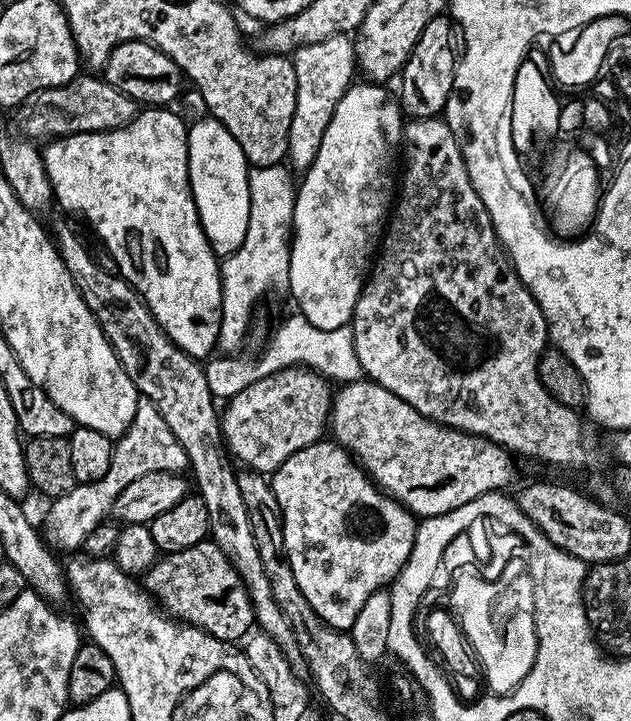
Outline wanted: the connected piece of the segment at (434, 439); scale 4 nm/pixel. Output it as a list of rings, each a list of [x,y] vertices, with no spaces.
[[[361,378],[345,383],[341,388],[344,389],[341,392],[339,389],[332,397],[331,439],[351,454],[380,491],[397,500],[413,516],[423,518],[458,510],[458,506],[466,506],[466,502],[482,494],[507,489],[507,484],[515,478],[517,461],[513,453],[502,446],[418,414],[410,402],[402,402],[398,394],[390,394],[390,390],[378,386],[373,380]]]

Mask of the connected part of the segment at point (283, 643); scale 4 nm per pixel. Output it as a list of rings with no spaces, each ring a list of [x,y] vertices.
[[[60,224],[56,232],[54,228],[54,243],[60,249],[60,257],[66,270],[70,270],[70,278],[78,294],[82,294],[82,302],[86,302],[90,314],[104,331],[122,370],[126,370],[130,382],[134,382],[137,393],[143,399],[154,402],[158,414],[162,414],[166,426],[170,426],[170,434],[174,434],[182,450],[186,450],[195,491],[202,498],[202,502],[206,502],[211,543],[223,550],[242,582],[248,587],[252,609],[256,615],[255,623],[261,631],[269,632],[275,638],[292,664],[292,669],[297,674],[303,673],[306,665],[300,654],[296,635],[290,622],[282,614],[278,602],[274,602],[270,578],[266,570],[262,570],[262,558],[258,558],[254,530],[250,530],[248,511],[242,503],[242,493],[238,490],[237,469],[230,463],[226,451],[226,441],[220,430],[221,413],[218,411],[217,401],[210,394],[207,371],[197,357],[188,356],[165,334],[152,311],[146,306],[144,297],[138,295],[123,276],[112,270],[107,272],[102,265],[96,264],[95,258],[88,253],[87,246],[80,244],[79,238],[72,233],[70,225]]]

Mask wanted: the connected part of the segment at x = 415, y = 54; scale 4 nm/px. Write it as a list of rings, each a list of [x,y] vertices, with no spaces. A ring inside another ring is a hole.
[[[447,15],[436,16],[426,25],[426,30],[418,34],[418,42],[414,42],[410,58],[398,73],[398,103],[409,117],[421,120],[440,116],[444,111],[458,71],[458,52],[452,49],[452,28],[454,32],[453,21]]]

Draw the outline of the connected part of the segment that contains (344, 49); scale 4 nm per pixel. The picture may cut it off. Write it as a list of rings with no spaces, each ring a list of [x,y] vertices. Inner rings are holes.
[[[348,36],[322,38],[322,42],[296,49],[291,53],[290,59],[296,75],[296,105],[294,118],[290,118],[286,160],[297,173],[303,174],[308,171],[314,158],[318,158],[318,146],[322,146],[326,126],[330,126],[330,118],[334,118],[334,110],[342,94],[346,94],[346,90],[354,83],[352,75],[357,75],[358,72],[356,46]]]

